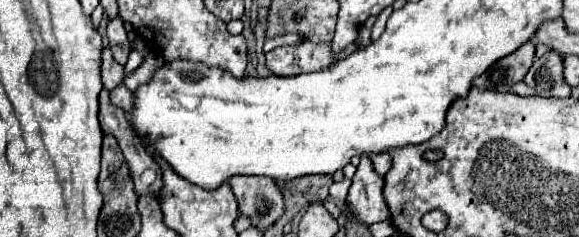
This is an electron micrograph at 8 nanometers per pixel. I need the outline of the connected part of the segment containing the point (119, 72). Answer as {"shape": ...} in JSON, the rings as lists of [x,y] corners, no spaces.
{"shape":[[[105,47],[103,49],[103,65],[101,65],[101,77],[103,77],[103,87],[105,89],[115,89],[121,81],[123,81],[123,75],[125,75],[125,71],[123,71],[123,65],[119,65],[115,59],[113,59],[113,55],[111,55],[111,49],[109,47]]]}

